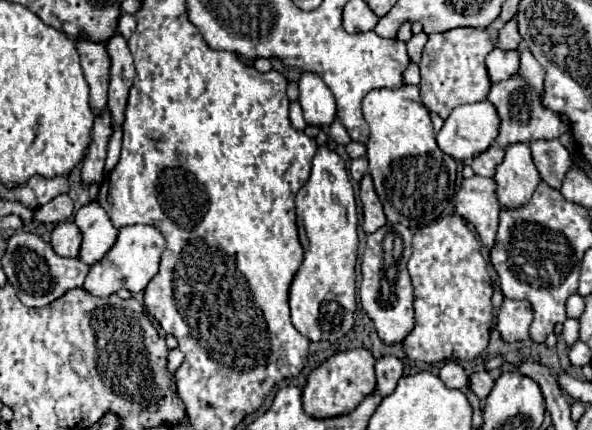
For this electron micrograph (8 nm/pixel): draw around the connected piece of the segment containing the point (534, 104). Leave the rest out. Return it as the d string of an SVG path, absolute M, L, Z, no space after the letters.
M515 74L509 80L493 84L487 100L497 108L499 116L501 116L501 130L495 140L497 146L501 146L501 148L507 148L509 144L515 144L515 142L553 140L553 138L559 138L561 134L565 134L565 130L569 130L569 124L565 124L555 112L543 108L539 94L523 80L521 74Z

